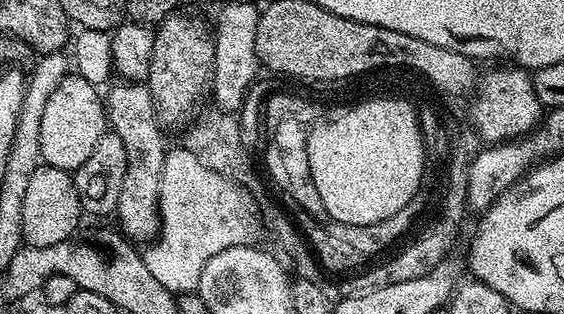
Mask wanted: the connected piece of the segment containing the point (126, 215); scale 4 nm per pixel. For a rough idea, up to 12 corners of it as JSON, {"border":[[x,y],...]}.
{"border":[[145,82],[105,92],[124,141],[116,212],[131,241],[159,233],[167,143]]}

